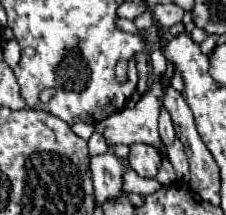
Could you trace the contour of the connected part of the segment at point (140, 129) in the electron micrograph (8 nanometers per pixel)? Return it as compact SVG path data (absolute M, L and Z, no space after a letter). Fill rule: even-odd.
M158 80L152 82L148 94L144 94L134 110L120 110L104 120L100 120L94 128L102 134L108 146L116 144L154 144L160 148L158 134L158 104L162 102L162 86Z

